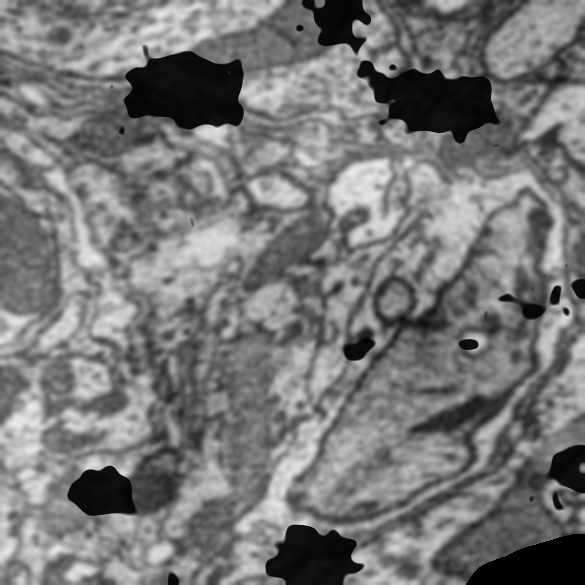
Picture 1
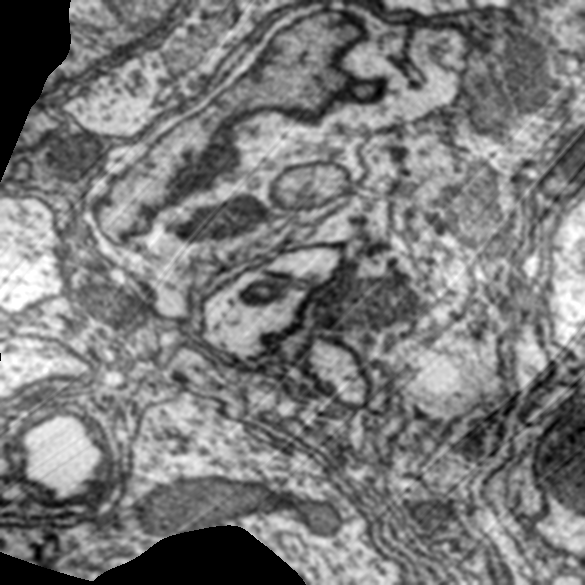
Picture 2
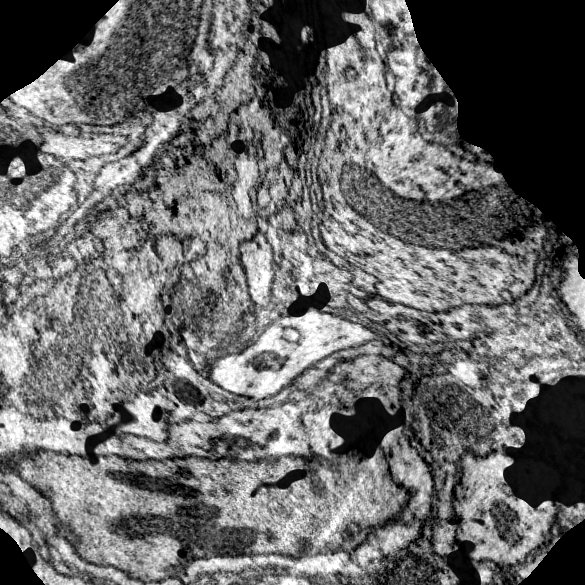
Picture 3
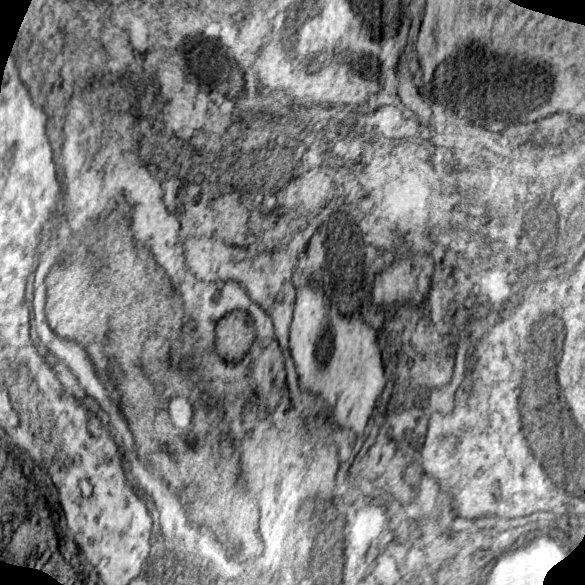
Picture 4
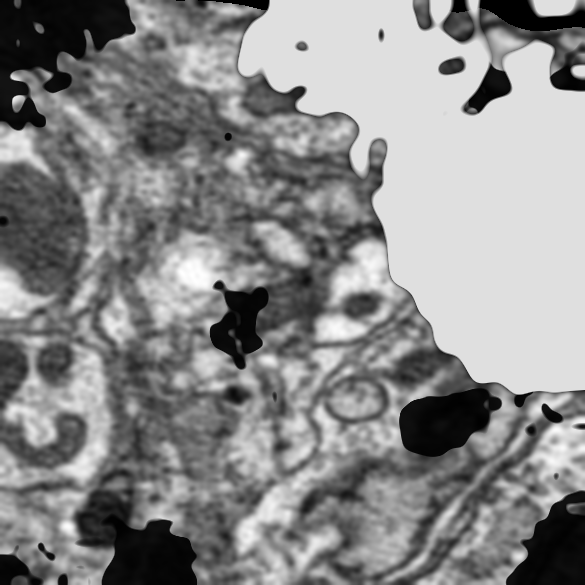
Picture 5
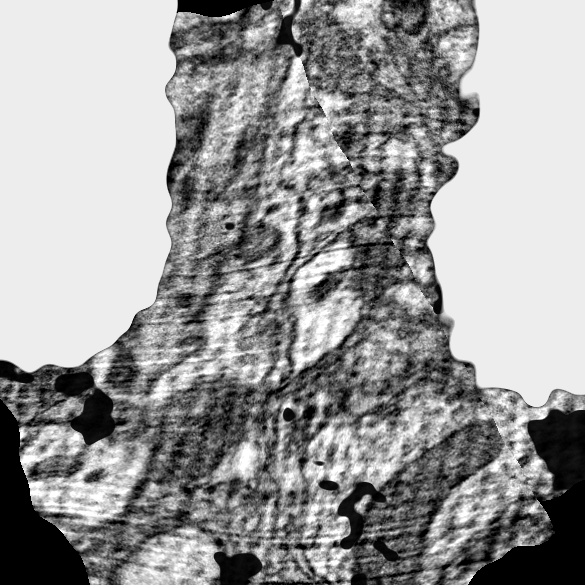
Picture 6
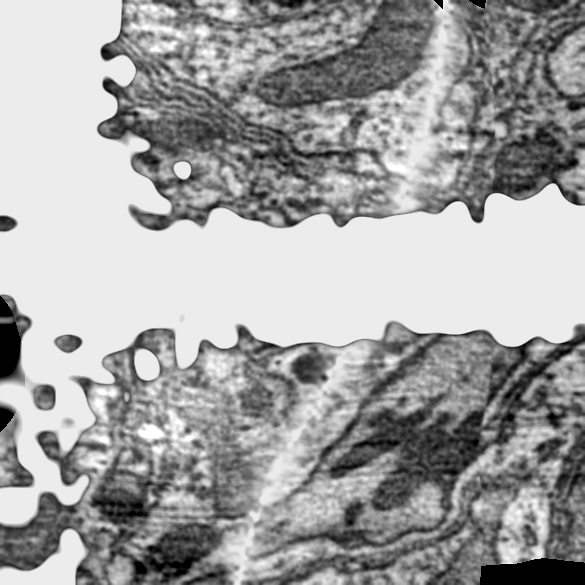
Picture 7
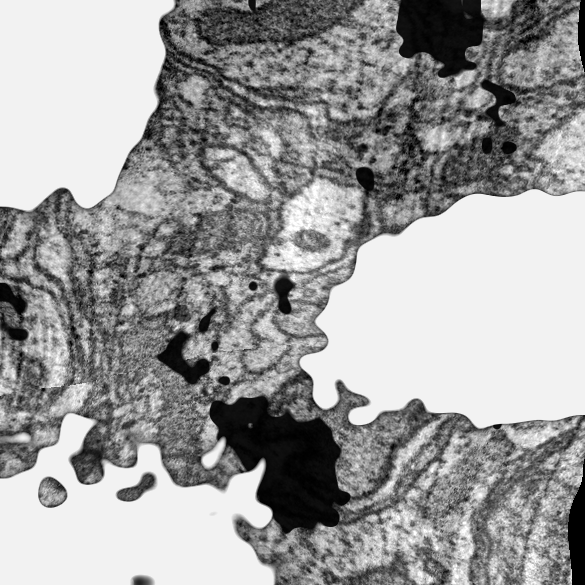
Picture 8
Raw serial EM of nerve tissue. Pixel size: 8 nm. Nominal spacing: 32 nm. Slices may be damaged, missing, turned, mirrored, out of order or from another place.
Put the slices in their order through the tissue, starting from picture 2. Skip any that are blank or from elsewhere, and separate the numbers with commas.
2, 5, 8, 4, 1, 6, 3, 7

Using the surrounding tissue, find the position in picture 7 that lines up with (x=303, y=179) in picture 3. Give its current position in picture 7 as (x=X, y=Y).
(x=246, y=138)

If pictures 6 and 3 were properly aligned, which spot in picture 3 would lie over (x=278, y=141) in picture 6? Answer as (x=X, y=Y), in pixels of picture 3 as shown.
(x=128, y=451)

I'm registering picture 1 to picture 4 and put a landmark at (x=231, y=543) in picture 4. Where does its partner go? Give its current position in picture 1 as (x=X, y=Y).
(x=539, y=227)

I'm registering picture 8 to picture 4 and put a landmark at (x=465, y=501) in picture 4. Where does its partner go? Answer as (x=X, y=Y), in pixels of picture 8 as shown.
(x=400, y=64)

